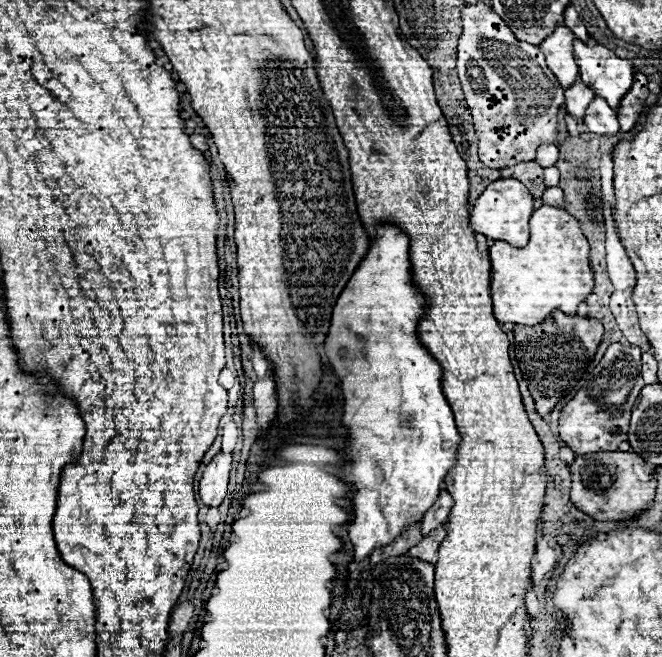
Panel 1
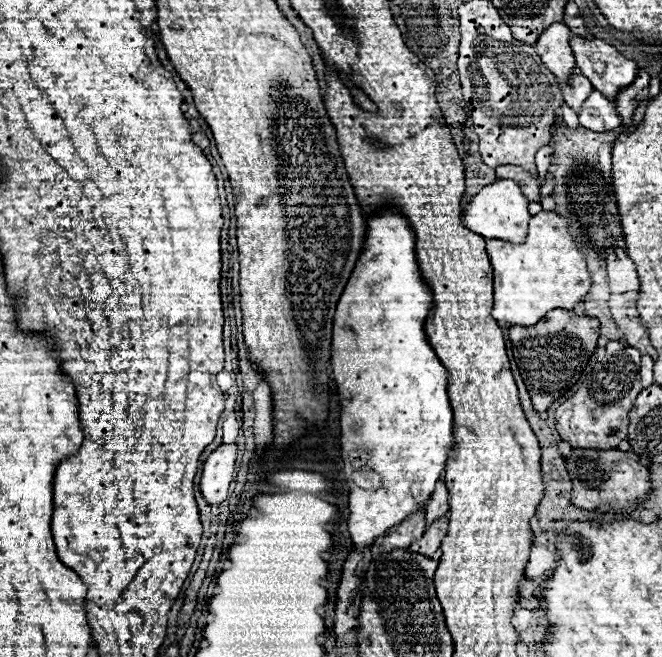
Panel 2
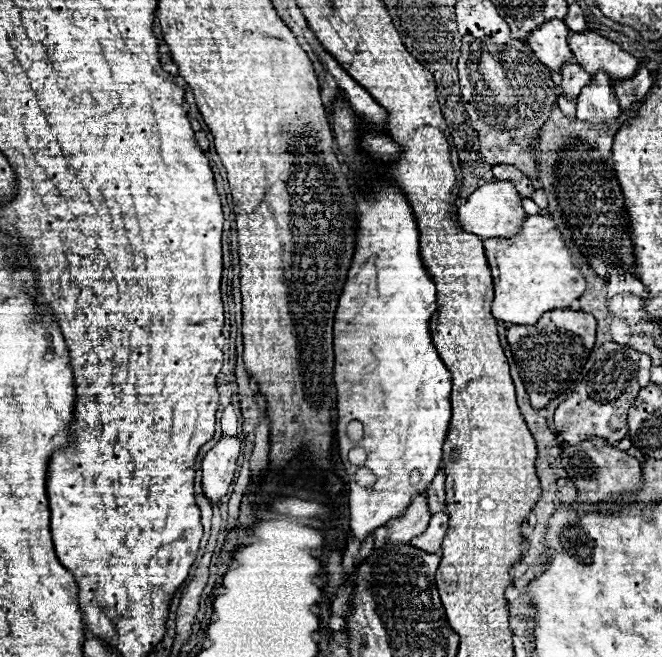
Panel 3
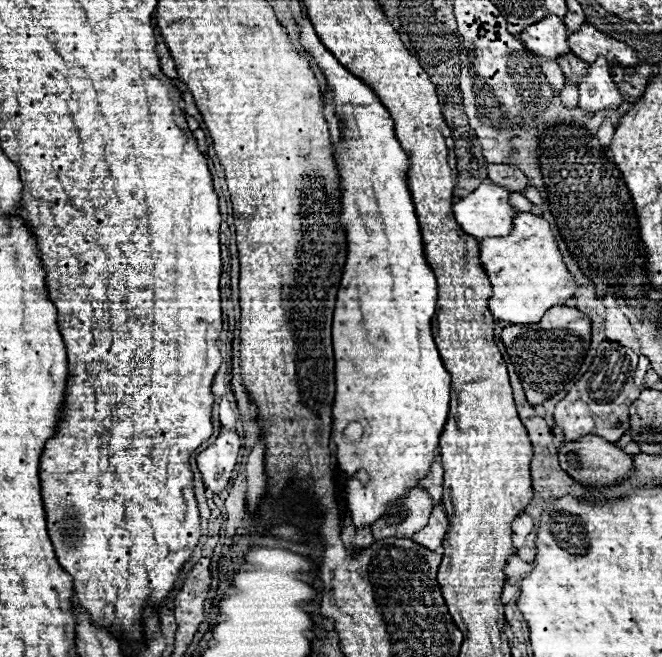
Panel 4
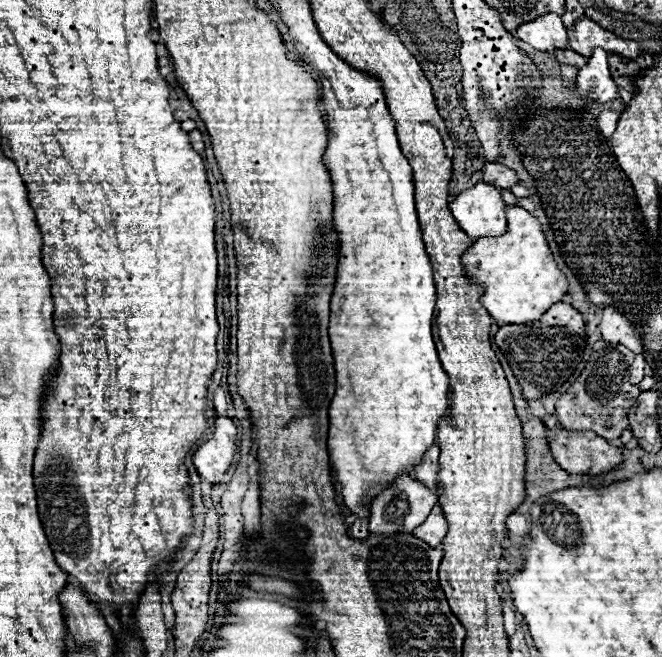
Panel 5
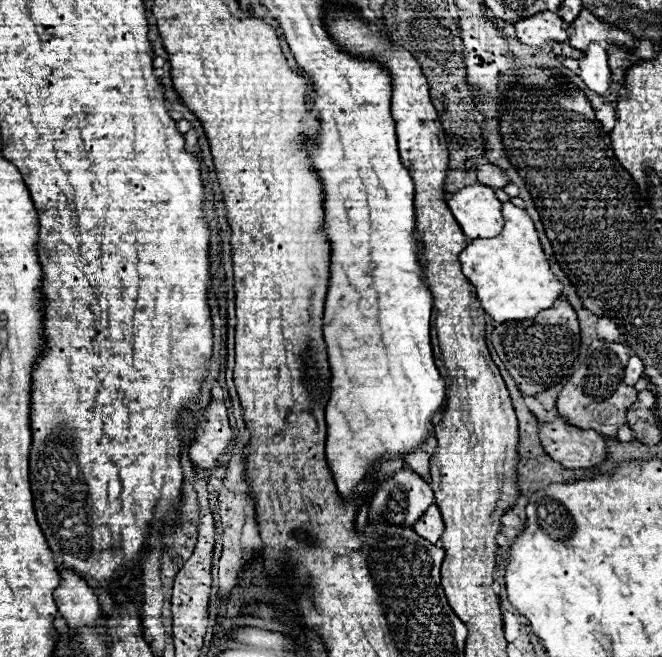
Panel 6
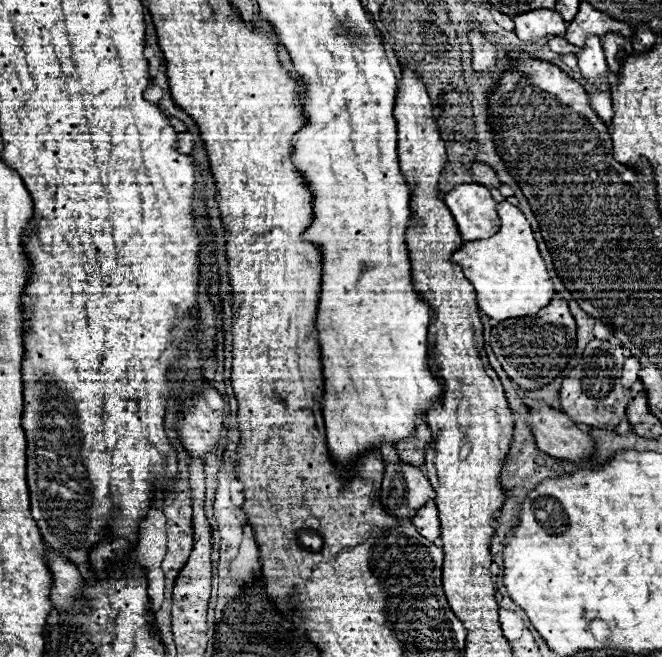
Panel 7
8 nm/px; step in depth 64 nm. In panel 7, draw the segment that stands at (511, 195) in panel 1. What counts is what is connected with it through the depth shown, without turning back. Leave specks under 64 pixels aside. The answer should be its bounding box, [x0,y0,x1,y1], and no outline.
[444,184,500,242]

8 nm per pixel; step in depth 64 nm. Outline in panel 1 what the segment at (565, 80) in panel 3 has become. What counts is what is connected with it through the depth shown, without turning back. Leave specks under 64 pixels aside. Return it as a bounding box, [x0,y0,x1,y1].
[564,80,594,124]

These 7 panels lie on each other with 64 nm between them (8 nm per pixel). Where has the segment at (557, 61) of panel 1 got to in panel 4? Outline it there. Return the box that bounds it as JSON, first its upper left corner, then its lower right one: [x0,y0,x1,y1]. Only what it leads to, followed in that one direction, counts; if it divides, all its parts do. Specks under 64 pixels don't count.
[520,16,570,60]

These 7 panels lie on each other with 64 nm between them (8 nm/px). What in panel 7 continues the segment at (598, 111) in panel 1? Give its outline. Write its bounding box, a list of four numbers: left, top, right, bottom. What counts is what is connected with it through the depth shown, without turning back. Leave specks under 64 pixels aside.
[578,36,608,88]

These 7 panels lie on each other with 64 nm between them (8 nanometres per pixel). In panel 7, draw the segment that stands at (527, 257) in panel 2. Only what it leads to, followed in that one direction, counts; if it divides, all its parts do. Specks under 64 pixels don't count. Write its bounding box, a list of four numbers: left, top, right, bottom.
[452,202,554,322]

